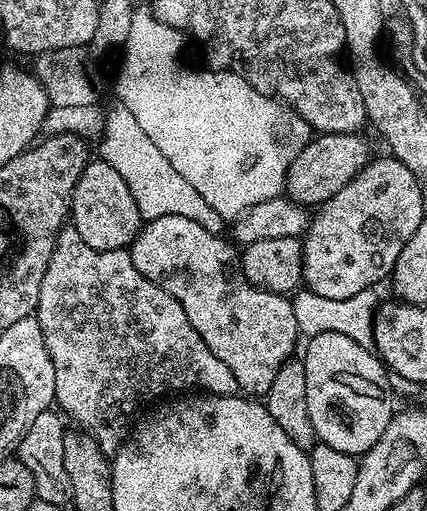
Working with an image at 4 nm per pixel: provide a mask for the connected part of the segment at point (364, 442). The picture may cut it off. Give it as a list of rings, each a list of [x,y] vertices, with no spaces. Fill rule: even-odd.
[[[337,331],[312,336],[306,344],[301,359],[307,379],[307,410],[318,441],[349,455],[364,455],[382,436],[393,415],[388,369],[374,351]]]

